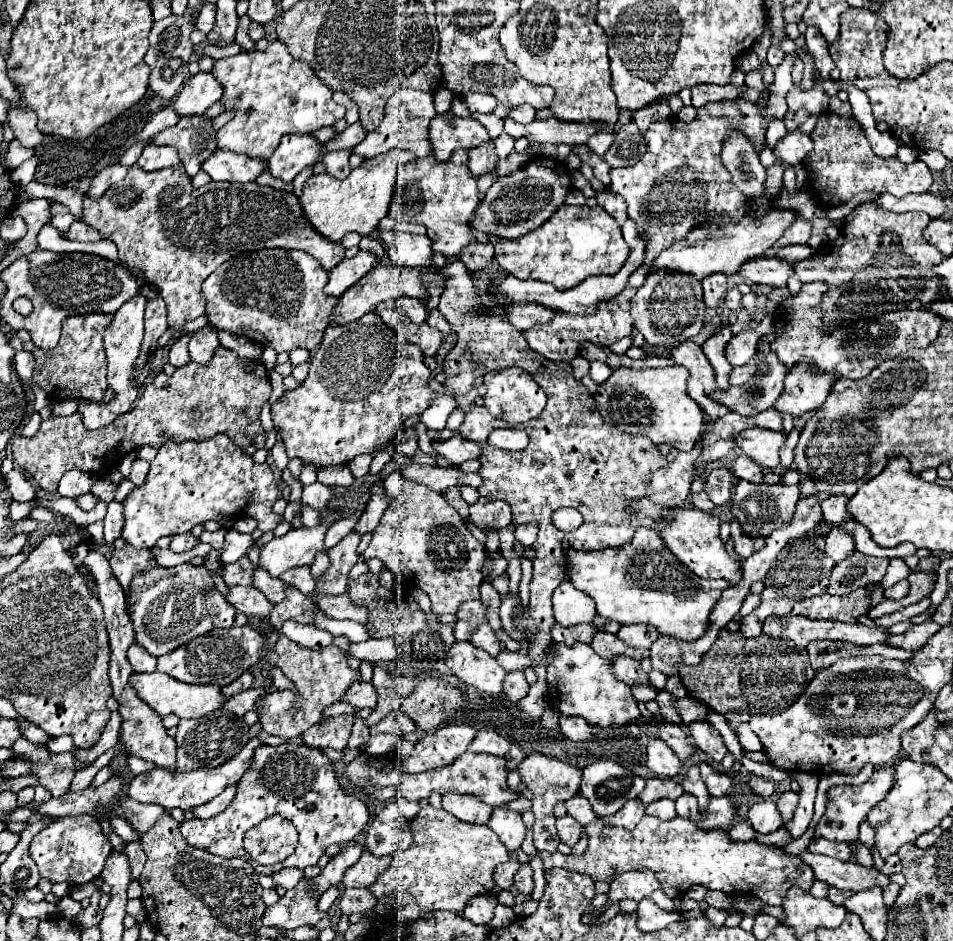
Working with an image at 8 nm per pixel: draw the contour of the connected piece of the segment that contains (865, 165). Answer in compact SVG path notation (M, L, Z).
M823 113L819 115L811 139L815 145L809 151L807 159L803 159L803 167L807 169L809 175L807 181L811 191L825 191L819 195L823 203L831 205L847 203L851 197L863 191L879 191L879 193L891 193L895 197L905 197L909 193L925 193L933 183L933 175L923 161L905 165L899 159L877 157L855 117L839 117L835 113Z

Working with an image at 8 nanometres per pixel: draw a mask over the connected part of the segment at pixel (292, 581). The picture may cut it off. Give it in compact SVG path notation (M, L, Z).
M295 567L295 569L289 569L281 575L281 579L291 585L291 587L297 587L299 591L303 591L305 595L311 595L311 591L315 589L315 579L311 577L311 571L309 567Z

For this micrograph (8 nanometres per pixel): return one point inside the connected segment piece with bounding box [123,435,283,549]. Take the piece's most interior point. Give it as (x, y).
(216, 477)

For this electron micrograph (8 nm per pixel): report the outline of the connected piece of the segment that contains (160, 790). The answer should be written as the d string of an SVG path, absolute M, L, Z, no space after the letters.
M253 737L235 757L231 757L227 763L219 765L219 767L201 767L189 773L171 773L163 767L155 767L151 769L151 785L143 785L141 791L135 791L135 801L139 803L155 803L167 811L179 807L183 811L191 811L197 805L203 805L207 801L211 801L213 797L217 797L225 787L237 783L243 773L249 769L249 763L255 755L255 747L261 747L263 741L259 737Z

